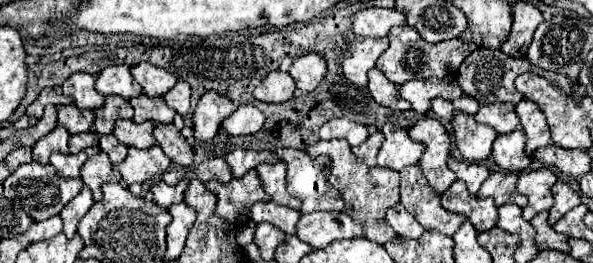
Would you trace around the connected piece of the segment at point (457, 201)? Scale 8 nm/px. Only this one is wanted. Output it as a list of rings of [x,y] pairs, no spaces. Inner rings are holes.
[[[455,180],[441,194],[441,206],[449,212],[467,216],[477,232],[487,232],[487,228],[493,228],[497,224],[497,206],[493,204],[493,200],[471,196],[461,180]]]

